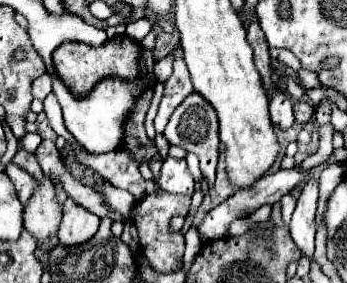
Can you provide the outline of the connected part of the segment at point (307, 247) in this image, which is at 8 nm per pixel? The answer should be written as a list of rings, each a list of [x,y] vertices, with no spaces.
[[[309,180],[297,200],[297,208],[291,218],[291,238],[305,258],[313,260],[315,252],[315,210],[317,210],[319,188],[317,182]]]

